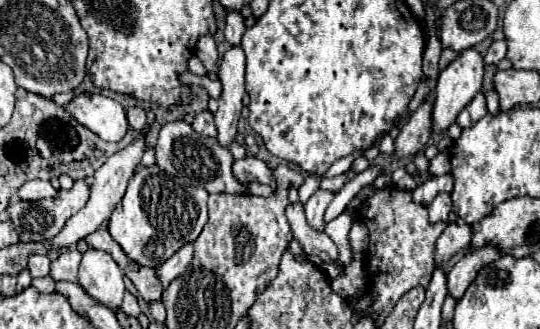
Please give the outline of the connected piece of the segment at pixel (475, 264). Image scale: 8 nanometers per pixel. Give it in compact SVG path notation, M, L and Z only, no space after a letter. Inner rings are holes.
M485 244L485 246L481 246L481 248L469 250L463 258L457 260L457 264L451 268L451 272L449 272L449 276L447 276L447 280L449 280L449 282L447 282L449 294L451 294L455 300L459 300L459 298L465 294L467 286L475 280L477 272L479 272L485 264L491 264L491 262L499 260L501 256L503 256L503 254L501 254L499 248L493 246L493 244Z

